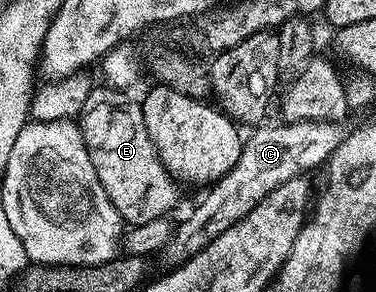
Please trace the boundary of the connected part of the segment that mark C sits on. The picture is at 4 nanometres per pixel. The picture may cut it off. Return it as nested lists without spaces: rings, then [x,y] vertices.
[[[328,120],[311,122],[279,123],[279,125],[256,126],[250,136],[242,142],[239,161],[228,173],[212,184],[211,191],[194,209],[186,223],[177,227],[177,235],[193,245],[194,250],[202,249],[215,237],[227,230],[238,220],[255,211],[257,205],[269,192],[297,175],[320,165],[324,166],[330,155],[338,149],[341,135]]]

